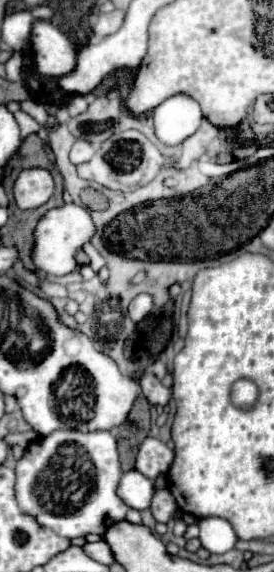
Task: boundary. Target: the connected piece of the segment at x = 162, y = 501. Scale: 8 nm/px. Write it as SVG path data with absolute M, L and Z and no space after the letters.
M159 489L153 495L151 511L153 511L155 521L159 521L159 523L167 523L173 517L173 513L177 511L177 503L175 503L175 499L173 499L169 489Z

